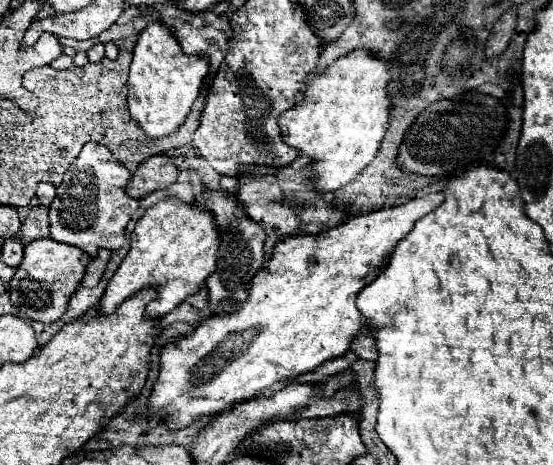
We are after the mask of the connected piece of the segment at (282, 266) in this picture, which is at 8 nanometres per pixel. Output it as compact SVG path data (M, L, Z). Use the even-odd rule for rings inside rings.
M443 192L427 194L401 206L351 216L349 222L343 222L341 226L323 234L295 234L279 242L273 248L269 262L255 274L249 286L249 300L243 302L237 312L219 314L213 318L209 316L191 332L191 336L179 338L175 344L161 350L161 372L149 402L151 416L165 420L171 428L185 428L201 416L219 414L241 400L245 402L253 398L257 392L269 386L311 372L323 362L349 352L351 342L359 334L371 334L371 330L367 330L367 322L363 322L363 316L359 316L355 306L359 290L379 276L379 270L387 264L387 258L397 242L413 230L419 218L433 212L443 198Z

